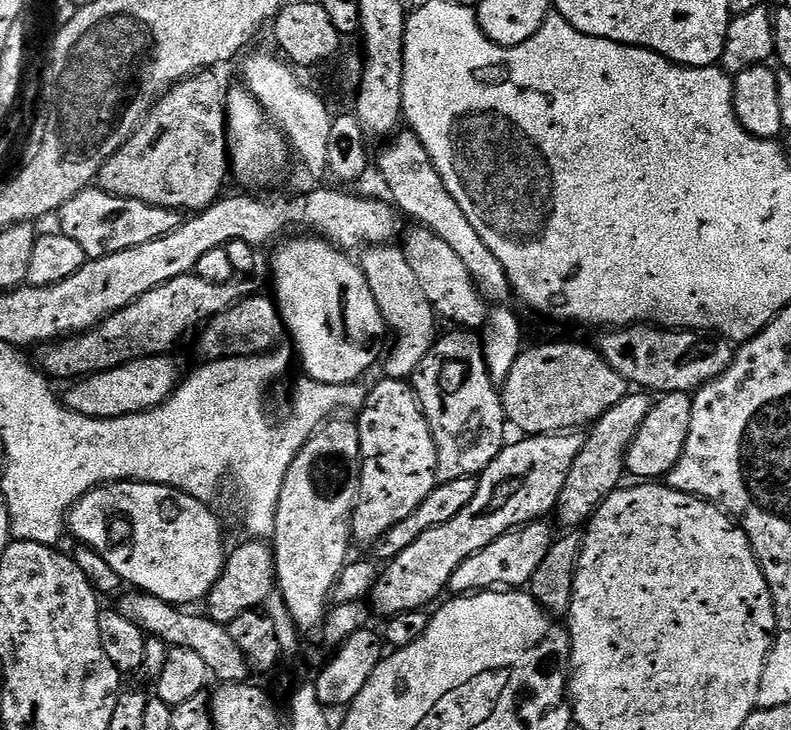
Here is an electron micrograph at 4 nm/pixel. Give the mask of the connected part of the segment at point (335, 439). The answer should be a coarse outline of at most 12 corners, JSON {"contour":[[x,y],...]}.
{"contour":[[333,418],[276,499],[278,593],[319,629],[349,563],[360,428]]}

